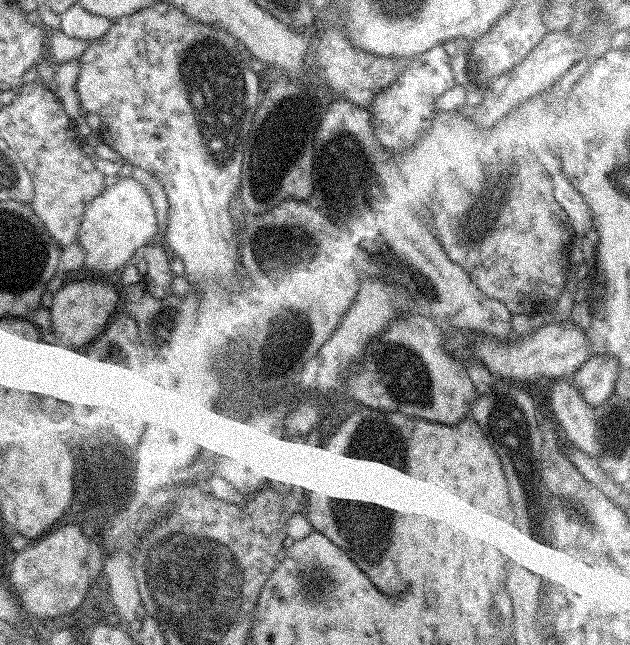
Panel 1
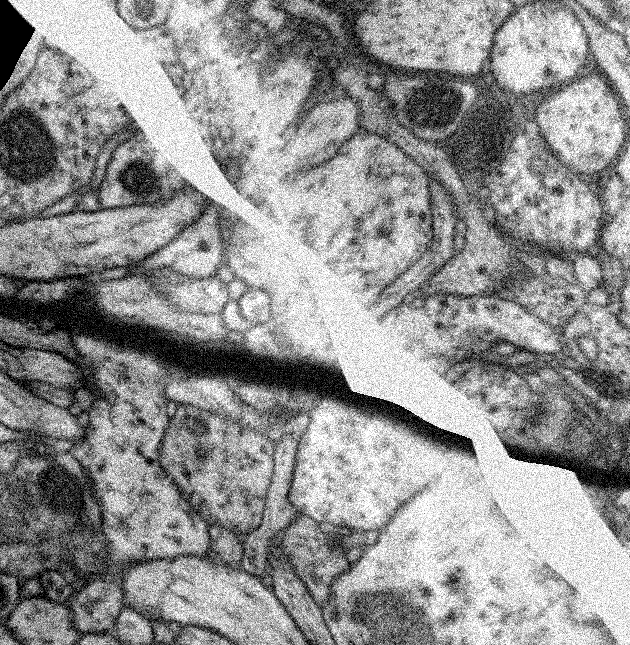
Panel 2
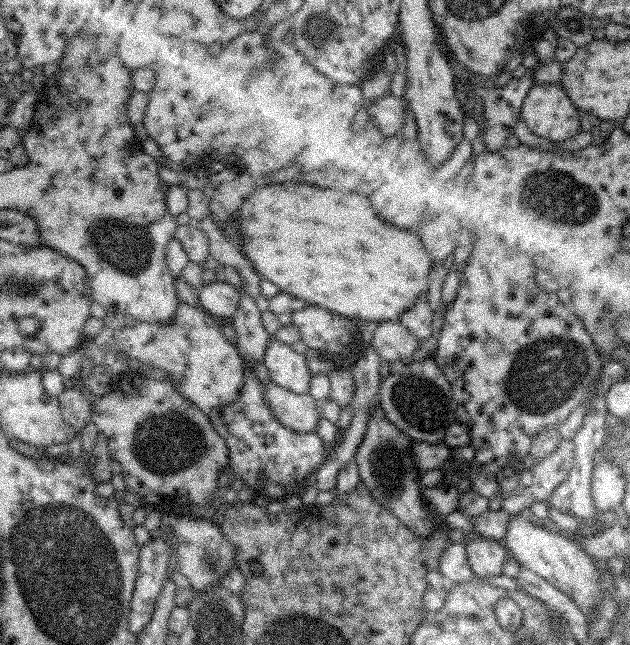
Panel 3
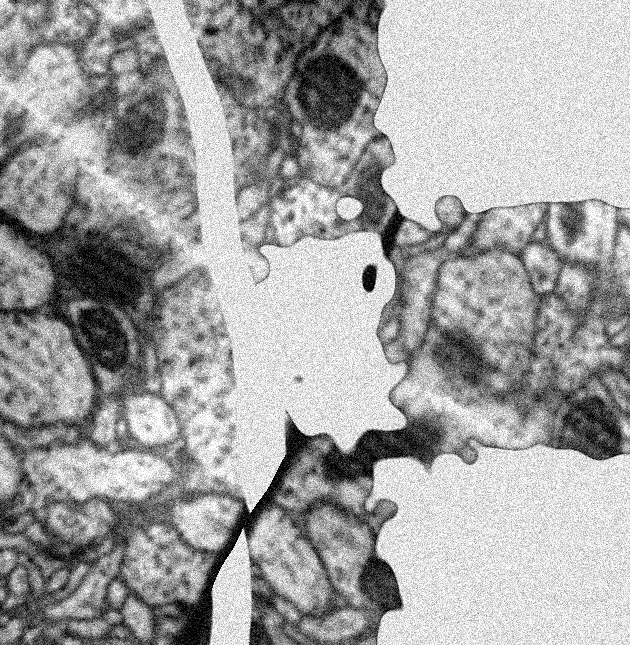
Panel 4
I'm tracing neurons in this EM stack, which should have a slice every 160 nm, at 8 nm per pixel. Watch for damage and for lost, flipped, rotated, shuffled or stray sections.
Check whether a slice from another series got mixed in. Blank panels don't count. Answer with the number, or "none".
3

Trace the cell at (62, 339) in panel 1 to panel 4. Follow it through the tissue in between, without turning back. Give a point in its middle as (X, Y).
(149, 420)

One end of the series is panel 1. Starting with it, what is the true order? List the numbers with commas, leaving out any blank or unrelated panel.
1, 4, 2

